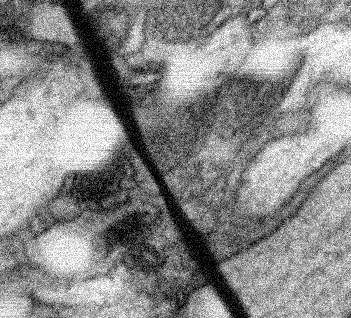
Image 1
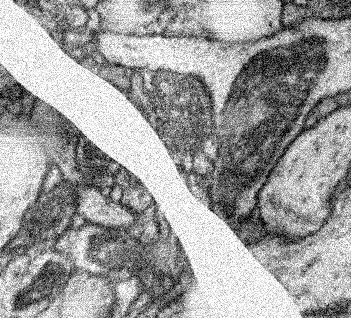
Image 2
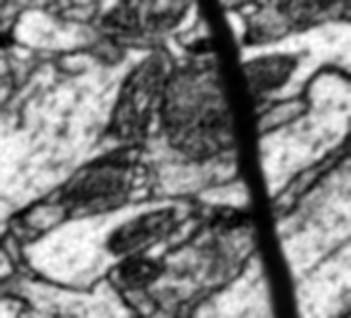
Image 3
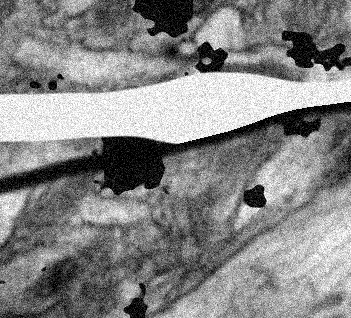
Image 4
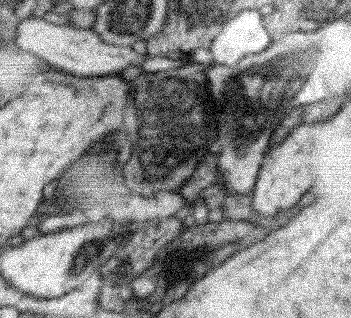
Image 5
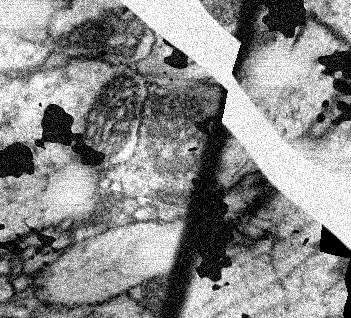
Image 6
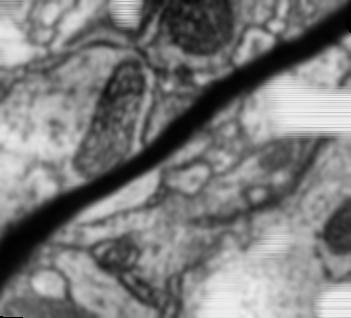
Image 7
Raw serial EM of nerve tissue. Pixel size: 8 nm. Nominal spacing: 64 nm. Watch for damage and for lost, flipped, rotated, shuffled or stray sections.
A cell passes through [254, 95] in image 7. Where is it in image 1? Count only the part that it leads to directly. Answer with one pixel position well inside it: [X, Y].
[273, 176]

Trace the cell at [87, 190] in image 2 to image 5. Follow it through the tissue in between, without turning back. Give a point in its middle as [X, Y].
[129, 207]

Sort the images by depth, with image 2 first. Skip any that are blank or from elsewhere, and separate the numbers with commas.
2, 4, 5, 1, 3, 6, 7

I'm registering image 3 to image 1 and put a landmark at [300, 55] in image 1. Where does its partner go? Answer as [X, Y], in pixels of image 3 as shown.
[298, 50]

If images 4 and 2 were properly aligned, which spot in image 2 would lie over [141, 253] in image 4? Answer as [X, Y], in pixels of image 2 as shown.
[142, 256]

